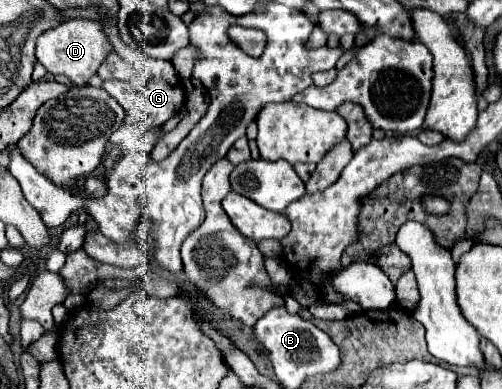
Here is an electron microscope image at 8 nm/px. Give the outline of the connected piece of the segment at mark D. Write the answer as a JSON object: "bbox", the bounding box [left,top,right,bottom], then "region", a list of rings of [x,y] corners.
{"bbox":[35,19,113,85],"region":[[[69,19],[47,31],[37,39],[35,55],[37,61],[53,75],[67,75],[71,83],[75,85],[87,85],[87,81],[97,73],[99,65],[107,59],[107,55],[113,51],[113,45],[109,43],[103,25],[99,21],[91,19]]]}

